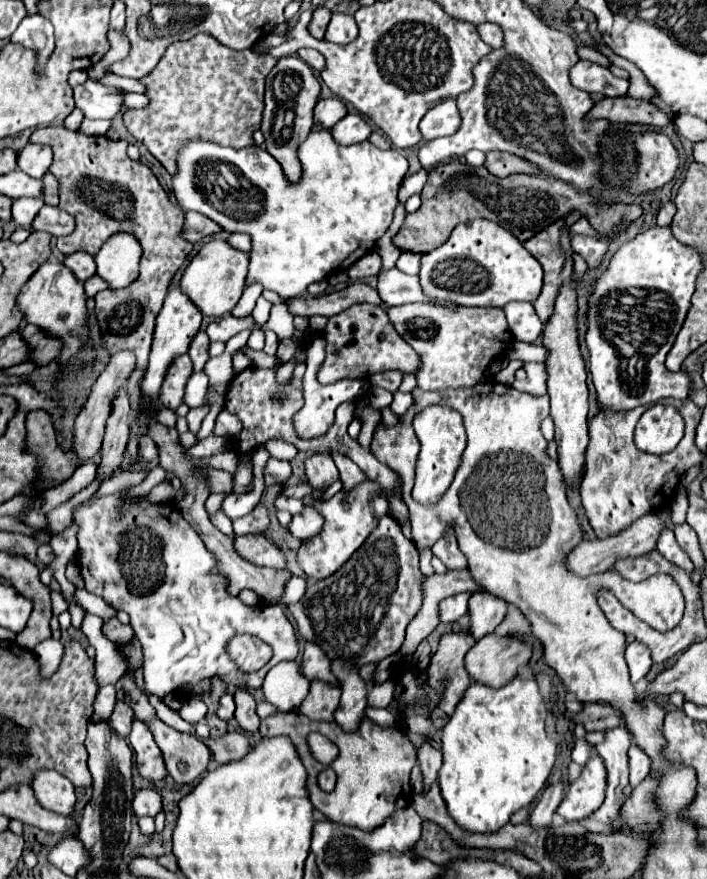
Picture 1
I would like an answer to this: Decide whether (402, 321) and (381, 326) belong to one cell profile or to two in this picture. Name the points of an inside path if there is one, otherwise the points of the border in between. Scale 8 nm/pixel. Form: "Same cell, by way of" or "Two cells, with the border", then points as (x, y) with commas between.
Two cells, with the border (387, 309), (389, 319), (397, 333), (411, 345), (421, 358), (422, 367), (417, 374)

